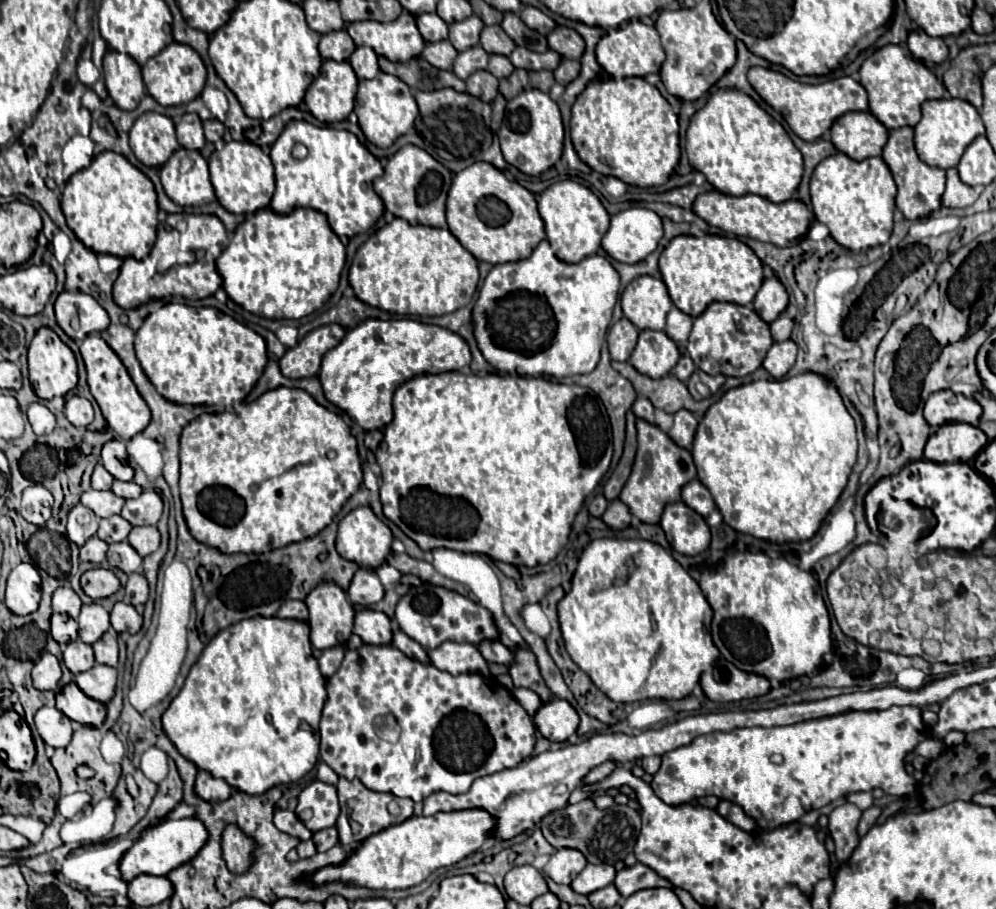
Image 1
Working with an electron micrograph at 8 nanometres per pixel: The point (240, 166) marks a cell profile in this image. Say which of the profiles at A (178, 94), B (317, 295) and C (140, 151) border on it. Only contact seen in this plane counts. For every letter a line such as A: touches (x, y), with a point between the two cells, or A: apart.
A: apart
B: touches (257, 210)
C: apart

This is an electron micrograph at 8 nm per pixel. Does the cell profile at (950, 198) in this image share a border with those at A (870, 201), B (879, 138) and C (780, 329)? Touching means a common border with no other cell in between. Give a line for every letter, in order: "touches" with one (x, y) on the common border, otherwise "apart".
A: apart
B: apart
C: apart

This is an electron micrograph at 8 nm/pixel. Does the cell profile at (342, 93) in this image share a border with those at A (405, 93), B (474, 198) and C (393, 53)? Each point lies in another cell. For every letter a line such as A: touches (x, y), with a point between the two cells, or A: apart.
A: touches (355, 96)
B: apart
C: apart

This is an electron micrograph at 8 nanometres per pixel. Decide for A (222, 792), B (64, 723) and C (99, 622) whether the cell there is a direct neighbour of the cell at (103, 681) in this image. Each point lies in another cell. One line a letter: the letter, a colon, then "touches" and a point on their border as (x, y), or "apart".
A: apart
B: apart
C: apart

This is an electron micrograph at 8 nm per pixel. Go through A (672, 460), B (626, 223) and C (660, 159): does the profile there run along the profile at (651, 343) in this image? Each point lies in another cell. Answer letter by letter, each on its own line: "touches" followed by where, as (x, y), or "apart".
A: apart
B: apart
C: apart

